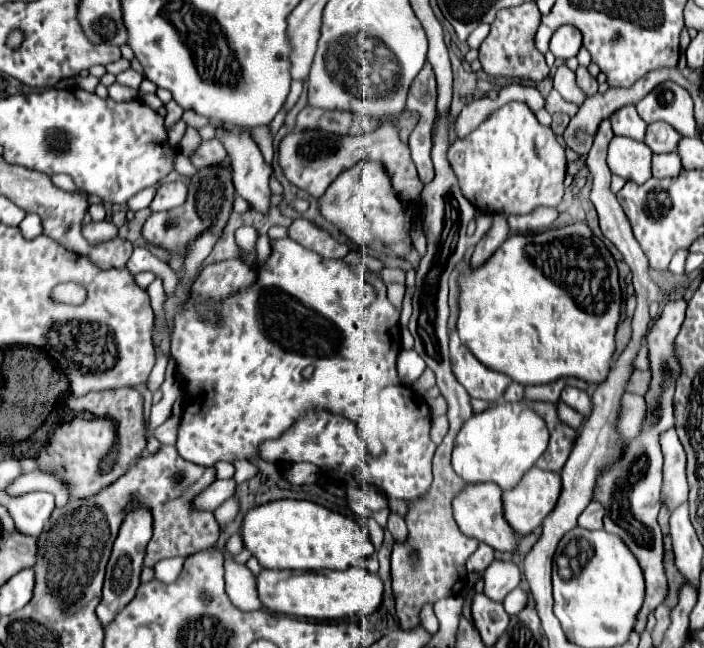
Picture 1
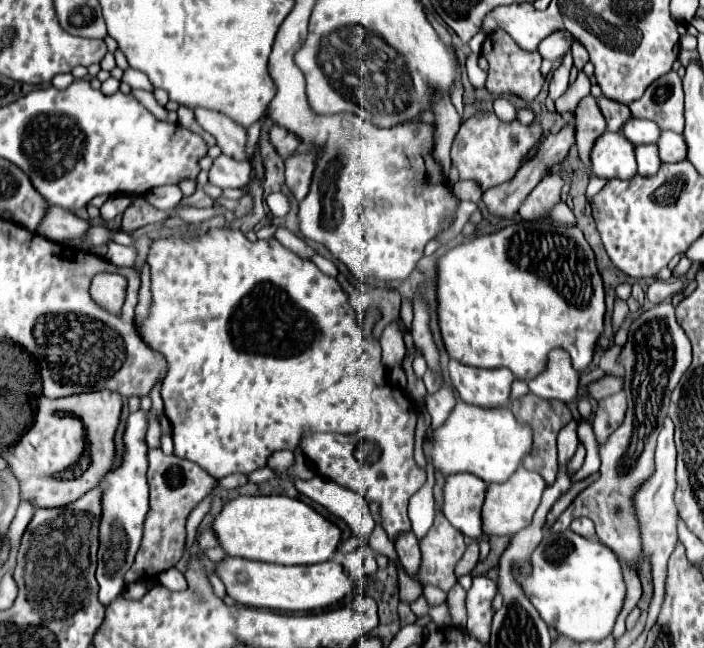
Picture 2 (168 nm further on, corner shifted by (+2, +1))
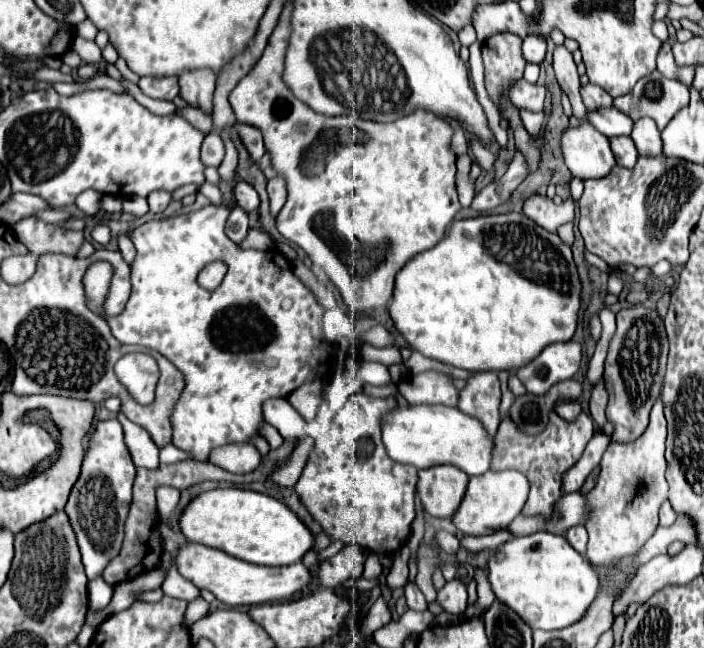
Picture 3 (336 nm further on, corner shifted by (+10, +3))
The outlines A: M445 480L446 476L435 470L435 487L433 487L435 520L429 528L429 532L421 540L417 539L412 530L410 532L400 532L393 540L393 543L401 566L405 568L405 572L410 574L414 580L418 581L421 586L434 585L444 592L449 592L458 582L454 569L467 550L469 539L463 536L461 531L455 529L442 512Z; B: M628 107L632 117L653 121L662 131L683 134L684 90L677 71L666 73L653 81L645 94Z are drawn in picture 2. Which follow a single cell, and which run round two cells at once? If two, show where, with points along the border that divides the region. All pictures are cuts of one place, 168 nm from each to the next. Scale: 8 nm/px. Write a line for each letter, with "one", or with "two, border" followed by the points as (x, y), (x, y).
A: two, border (418, 540), (420, 561), (418, 568), (411, 575)
B: one

